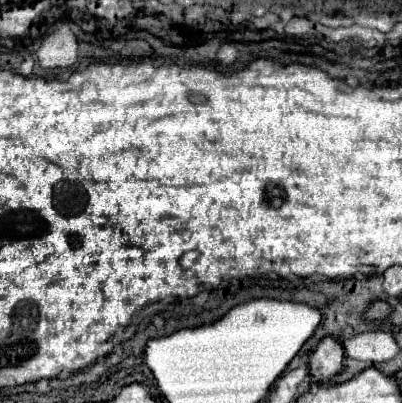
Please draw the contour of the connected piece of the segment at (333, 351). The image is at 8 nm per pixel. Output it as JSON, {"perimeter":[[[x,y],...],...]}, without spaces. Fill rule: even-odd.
{"perimeter":[[[324,337],[308,361],[308,373],[314,381],[332,379],[342,371],[344,349],[338,339]]]}

